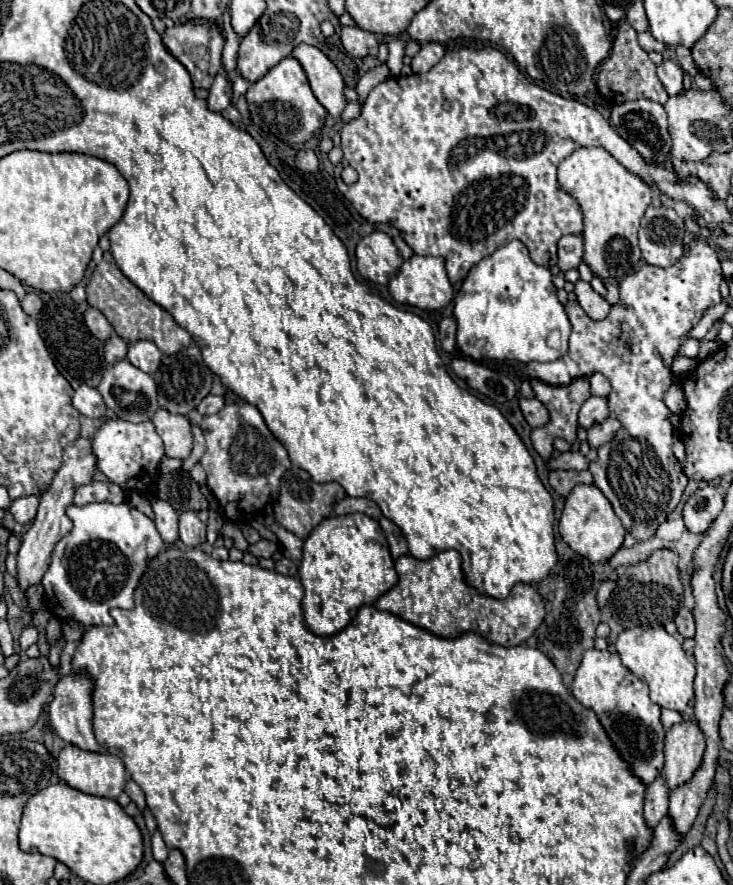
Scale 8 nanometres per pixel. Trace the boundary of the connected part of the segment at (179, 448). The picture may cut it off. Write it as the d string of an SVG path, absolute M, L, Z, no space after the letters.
M159 409L151 421L159 437L163 439L165 455L175 459L187 459L193 445L189 419L185 415L173 415L167 409Z

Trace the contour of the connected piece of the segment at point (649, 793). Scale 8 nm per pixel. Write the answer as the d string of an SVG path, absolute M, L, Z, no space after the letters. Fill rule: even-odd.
M657 777L657 781L653 781L653 785L649 785L645 791L643 815L645 815L647 827L655 829L655 825L667 815L667 805L669 805L669 789L663 777Z

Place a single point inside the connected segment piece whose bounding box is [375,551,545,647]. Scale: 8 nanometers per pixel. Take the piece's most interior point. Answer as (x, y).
(431, 594)

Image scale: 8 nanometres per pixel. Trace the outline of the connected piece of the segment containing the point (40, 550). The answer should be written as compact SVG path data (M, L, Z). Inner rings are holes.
M79 437L63 449L63 465L55 473L49 489L43 493L39 509L37 509L37 517L35 517L31 529L25 533L21 549L17 553L17 583L23 593L25 593L25 589L41 583L41 577L45 575L45 569L49 567L49 557L51 557L53 545L61 537L65 537L65 533L69 533L73 529L73 523L69 521L69 517L65 517L65 509L73 503L75 487L89 483L93 471L95 471L95 457L93 457L89 439Z

